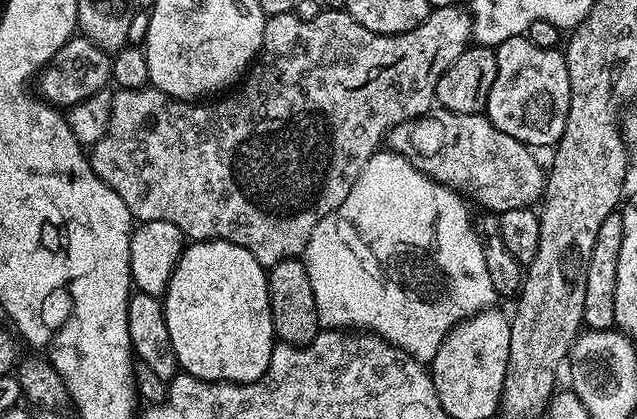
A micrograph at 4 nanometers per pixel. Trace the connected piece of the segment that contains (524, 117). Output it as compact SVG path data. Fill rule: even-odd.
M517 35L498 46L496 81L492 81L492 93L488 93L488 105L484 114L492 121L492 125L496 125L496 129L500 129L500 133L508 133L508 137L516 137L516 141L525 143L531 149L553 148L564 133L569 108L570 78L566 57L561 50L540 49L540 45L536 45L526 35Z

